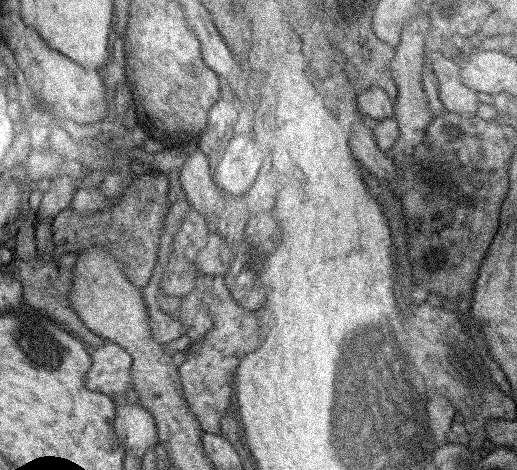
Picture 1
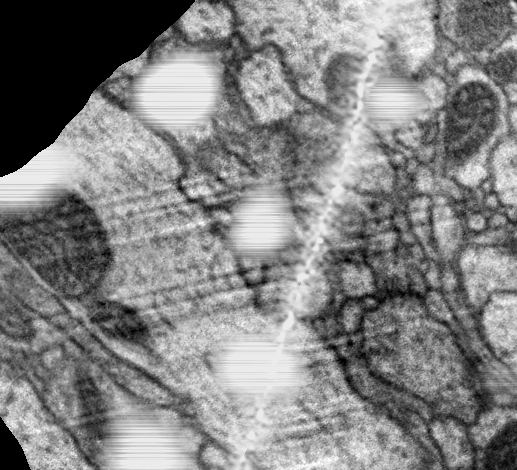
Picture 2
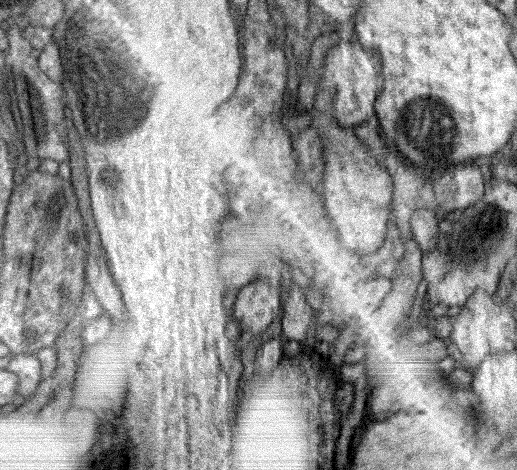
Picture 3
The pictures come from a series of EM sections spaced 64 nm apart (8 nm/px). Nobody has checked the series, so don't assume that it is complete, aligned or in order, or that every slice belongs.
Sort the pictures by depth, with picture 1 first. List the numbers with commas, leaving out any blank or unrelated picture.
1, 3, 2

